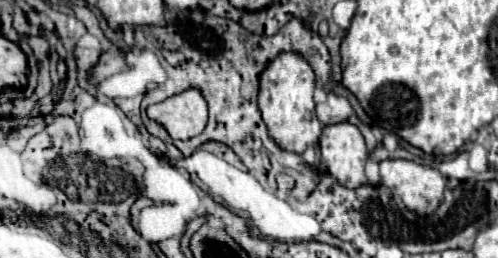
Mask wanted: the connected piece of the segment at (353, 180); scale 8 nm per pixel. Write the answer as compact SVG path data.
M332 124L322 130L320 152L326 164L326 172L336 178L346 188L360 188L368 184L364 166L368 160L368 150L360 130L346 124Z

